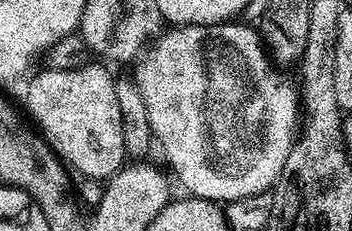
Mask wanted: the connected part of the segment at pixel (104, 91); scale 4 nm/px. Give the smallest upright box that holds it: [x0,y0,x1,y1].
[26,63,127,182]

